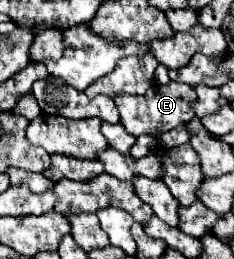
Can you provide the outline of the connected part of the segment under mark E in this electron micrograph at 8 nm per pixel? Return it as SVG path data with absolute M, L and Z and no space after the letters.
M169 81L167 85L157 85L153 83L149 87L149 93L145 95L121 95L117 99L113 99L119 113L121 113L121 123L125 125L125 129L129 129L131 135L139 137L139 135L151 135L151 137L159 137L165 131L175 129L177 125L191 121L195 117L193 109L191 109L191 101L195 101L195 93L193 87L185 85L185 83L177 83L177 81Z

